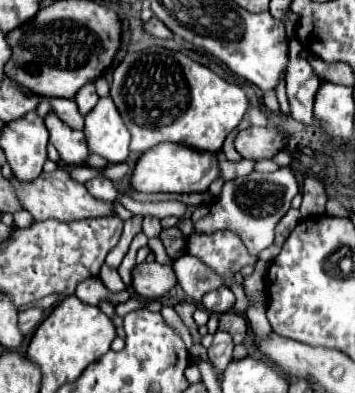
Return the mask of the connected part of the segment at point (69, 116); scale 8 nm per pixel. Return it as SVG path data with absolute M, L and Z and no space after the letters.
M52 99L50 107L52 107L52 113L58 119L62 119L68 127L72 127L72 129L84 127L84 117L80 115L80 111L76 109L76 103L72 99Z

